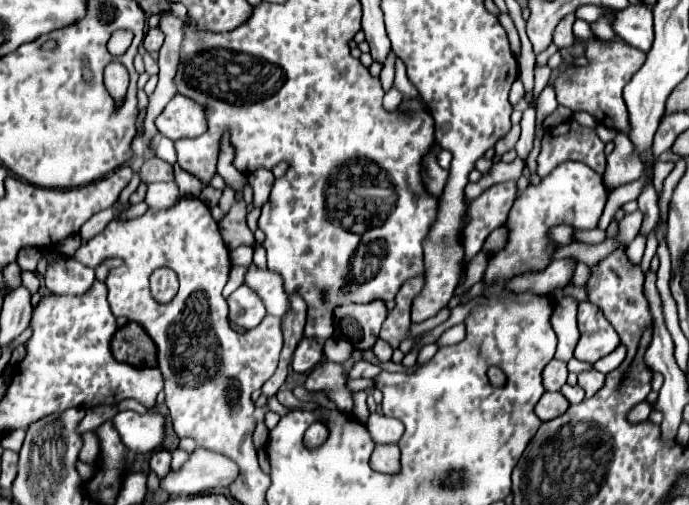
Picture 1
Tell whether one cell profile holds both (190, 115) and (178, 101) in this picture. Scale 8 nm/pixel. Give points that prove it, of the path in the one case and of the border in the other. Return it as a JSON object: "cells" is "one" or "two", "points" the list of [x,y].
{"cells":"one","points":[[185,108]]}

